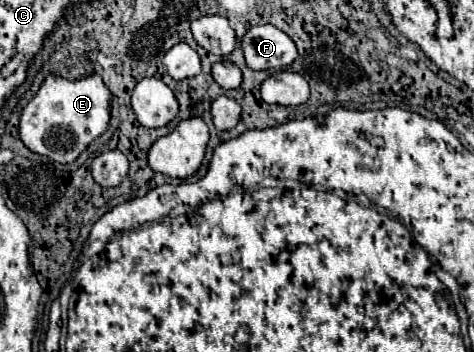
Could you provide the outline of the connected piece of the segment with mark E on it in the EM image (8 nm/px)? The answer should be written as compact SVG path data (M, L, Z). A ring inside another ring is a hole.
M97 73L75 81L61 75L47 75L33 99L21 109L19 139L37 155L45 155L57 163L73 163L91 141L107 131L111 101L113 93Z

